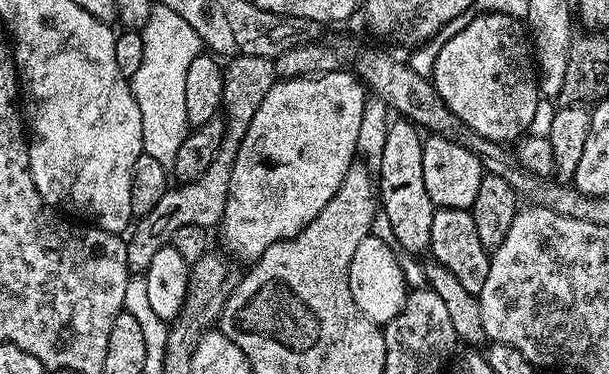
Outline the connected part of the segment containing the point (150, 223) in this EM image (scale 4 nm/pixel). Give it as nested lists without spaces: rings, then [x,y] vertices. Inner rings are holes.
[[[238,54],[230,57],[228,62],[224,67],[225,83],[221,97],[225,135],[223,144],[219,148],[219,156],[211,160],[203,176],[190,182],[174,185],[166,190],[163,200],[159,200],[159,204],[151,208],[151,212],[147,212],[132,227],[133,239],[130,237],[127,242],[127,260],[130,271],[148,270],[151,260],[155,260],[155,252],[170,245],[175,232],[179,232],[179,228],[187,228],[187,224],[213,228],[221,221],[223,212],[227,208],[233,161],[239,152],[243,136],[247,136],[247,128],[251,128],[251,120],[255,120],[255,112],[259,112],[259,104],[263,104],[263,96],[267,96],[267,92],[273,87],[275,81],[273,63],[268,58]]]

